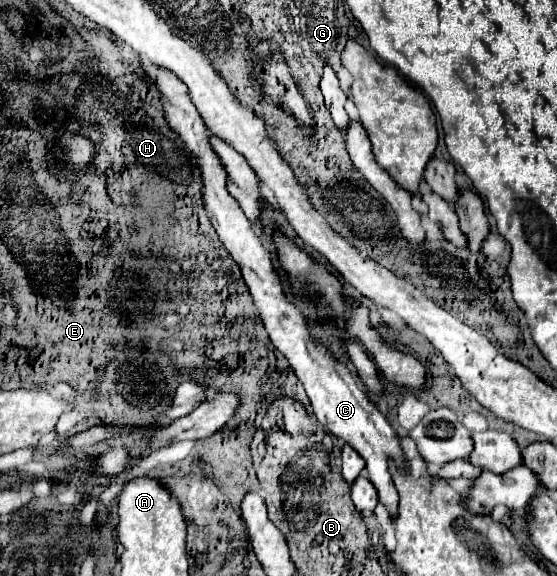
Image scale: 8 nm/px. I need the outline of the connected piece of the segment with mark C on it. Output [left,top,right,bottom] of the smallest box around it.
[144,64,402,516]

